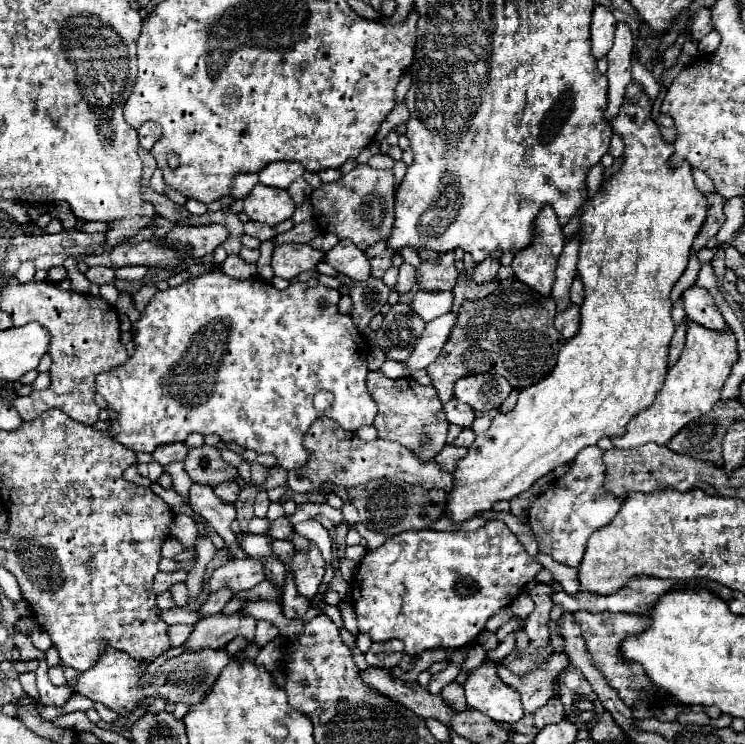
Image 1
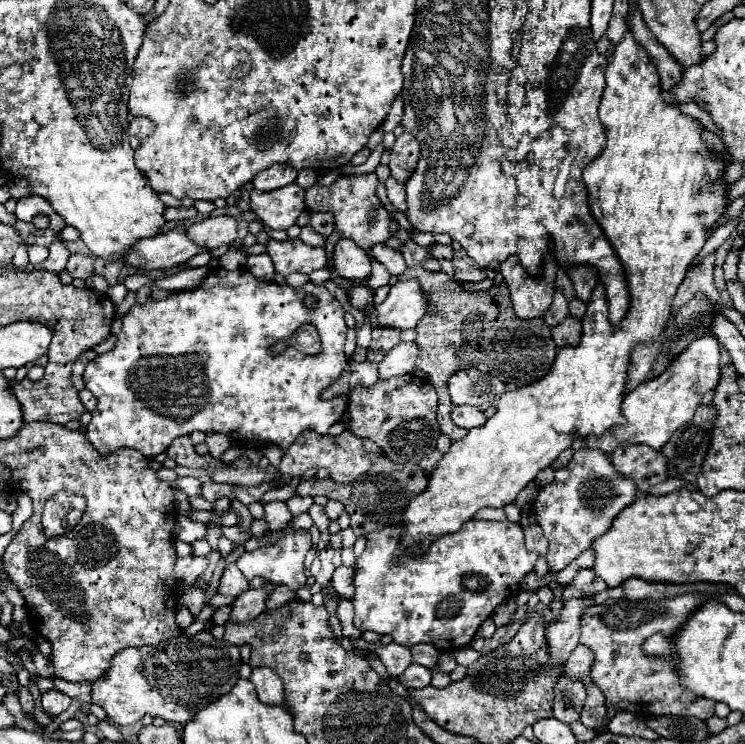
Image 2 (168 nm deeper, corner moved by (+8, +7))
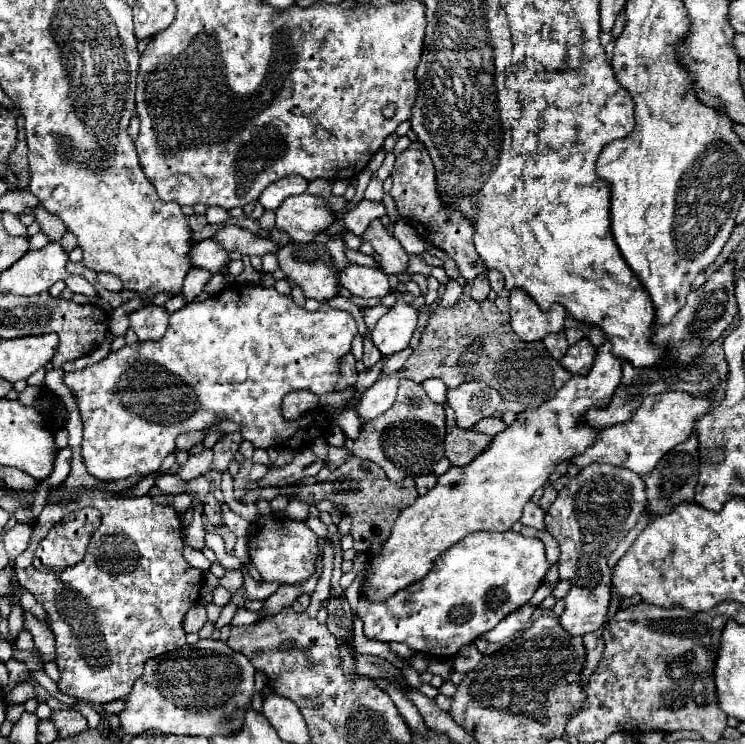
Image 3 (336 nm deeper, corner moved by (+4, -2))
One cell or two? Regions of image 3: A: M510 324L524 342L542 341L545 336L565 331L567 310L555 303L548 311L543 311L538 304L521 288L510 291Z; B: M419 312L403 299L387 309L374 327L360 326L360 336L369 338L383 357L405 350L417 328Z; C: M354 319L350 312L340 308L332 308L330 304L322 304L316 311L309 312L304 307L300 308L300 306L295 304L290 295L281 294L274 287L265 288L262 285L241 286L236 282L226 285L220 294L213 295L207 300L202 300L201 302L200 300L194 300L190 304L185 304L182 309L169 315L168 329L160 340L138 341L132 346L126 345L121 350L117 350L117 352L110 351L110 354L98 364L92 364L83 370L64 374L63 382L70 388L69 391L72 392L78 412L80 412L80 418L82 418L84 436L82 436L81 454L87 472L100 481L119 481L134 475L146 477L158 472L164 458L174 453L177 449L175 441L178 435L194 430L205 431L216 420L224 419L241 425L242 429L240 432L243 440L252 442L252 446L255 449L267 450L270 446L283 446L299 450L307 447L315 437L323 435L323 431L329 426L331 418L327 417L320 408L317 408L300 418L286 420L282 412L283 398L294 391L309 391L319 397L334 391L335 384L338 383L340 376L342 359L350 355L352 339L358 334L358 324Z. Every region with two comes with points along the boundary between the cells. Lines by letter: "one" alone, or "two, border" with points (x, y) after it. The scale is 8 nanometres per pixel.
A: one
B: one
C: one

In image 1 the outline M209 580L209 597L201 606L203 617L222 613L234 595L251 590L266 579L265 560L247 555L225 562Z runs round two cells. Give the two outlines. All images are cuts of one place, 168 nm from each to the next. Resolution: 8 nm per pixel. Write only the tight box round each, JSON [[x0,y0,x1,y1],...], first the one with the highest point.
[[209,555,266,595],[201,589,234,617]]

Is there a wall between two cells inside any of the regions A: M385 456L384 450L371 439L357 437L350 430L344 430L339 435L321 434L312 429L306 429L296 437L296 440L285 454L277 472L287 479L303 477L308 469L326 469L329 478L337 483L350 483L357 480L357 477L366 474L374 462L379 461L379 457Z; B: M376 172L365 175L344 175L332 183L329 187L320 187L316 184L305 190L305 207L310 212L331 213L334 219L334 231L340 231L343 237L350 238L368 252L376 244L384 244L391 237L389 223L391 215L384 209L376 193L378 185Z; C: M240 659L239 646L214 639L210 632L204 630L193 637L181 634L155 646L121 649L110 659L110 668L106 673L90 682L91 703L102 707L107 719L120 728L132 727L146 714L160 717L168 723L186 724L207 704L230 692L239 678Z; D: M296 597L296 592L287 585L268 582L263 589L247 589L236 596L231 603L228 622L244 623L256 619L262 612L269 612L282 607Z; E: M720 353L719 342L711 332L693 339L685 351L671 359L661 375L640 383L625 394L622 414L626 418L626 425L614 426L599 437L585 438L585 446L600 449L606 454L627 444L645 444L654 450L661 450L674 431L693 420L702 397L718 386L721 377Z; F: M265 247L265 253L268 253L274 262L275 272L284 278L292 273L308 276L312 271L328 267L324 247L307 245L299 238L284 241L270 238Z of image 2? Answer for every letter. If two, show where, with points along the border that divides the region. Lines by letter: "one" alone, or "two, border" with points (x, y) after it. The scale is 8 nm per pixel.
A: one
B: one
C: one
D: two, border (273, 584), (264, 599), (265, 611)
E: one
F: one

